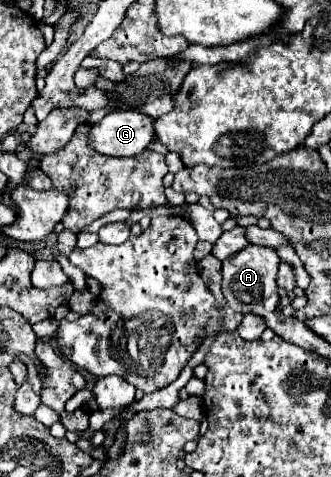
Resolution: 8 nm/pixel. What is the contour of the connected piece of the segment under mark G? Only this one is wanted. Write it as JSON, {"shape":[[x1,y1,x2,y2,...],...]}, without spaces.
{"shape":[[123,110,123,112,109,112,101,122,93,124,89,134,89,144,107,156,137,156,141,154,153,140,155,140,155,118,141,114,139,110]]}

